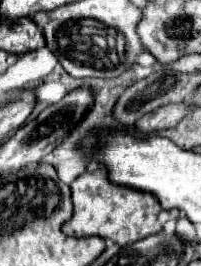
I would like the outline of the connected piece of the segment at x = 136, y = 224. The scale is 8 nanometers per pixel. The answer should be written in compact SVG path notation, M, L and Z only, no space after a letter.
M105 168L95 172L83 172L71 182L73 192L73 218L63 224L63 232L67 236L85 238L85 236L101 236L105 240L113 240L119 246L127 246L129 242L137 242L151 234L163 230L167 220L175 220L179 216L177 209L169 212L161 208L158 200L150 193L109 182Z

